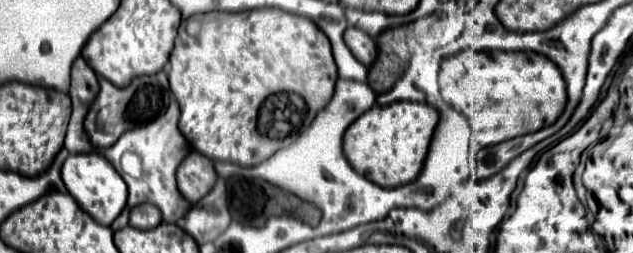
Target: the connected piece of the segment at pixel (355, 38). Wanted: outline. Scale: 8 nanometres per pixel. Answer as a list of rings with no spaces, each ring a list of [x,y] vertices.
[[[347,27],[345,29],[345,43],[353,51],[353,55],[361,63],[365,63],[365,67],[369,67],[375,61],[377,45],[375,45],[375,41],[365,31],[361,31],[357,27]]]

